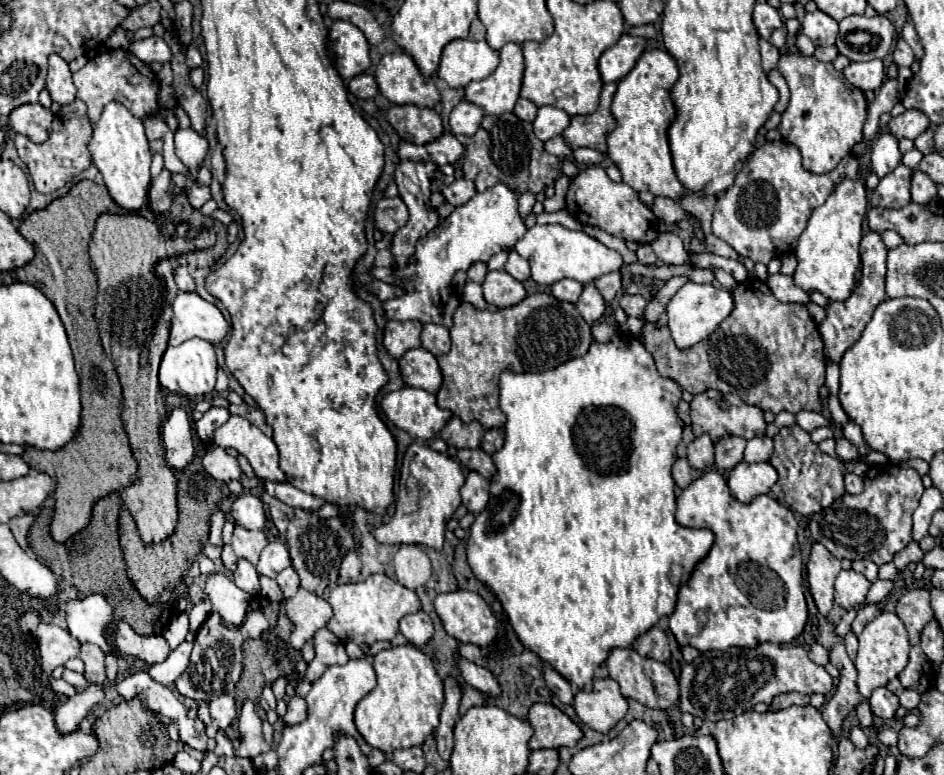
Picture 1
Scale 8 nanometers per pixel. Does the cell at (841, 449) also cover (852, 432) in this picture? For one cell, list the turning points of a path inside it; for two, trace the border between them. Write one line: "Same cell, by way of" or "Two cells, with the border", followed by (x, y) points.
Two cells, with the border (844, 437), (848, 439), (848, 441), (851, 441), (854, 445), (856, 445), (856, 447), (858, 447), (859, 454), (861, 456)

